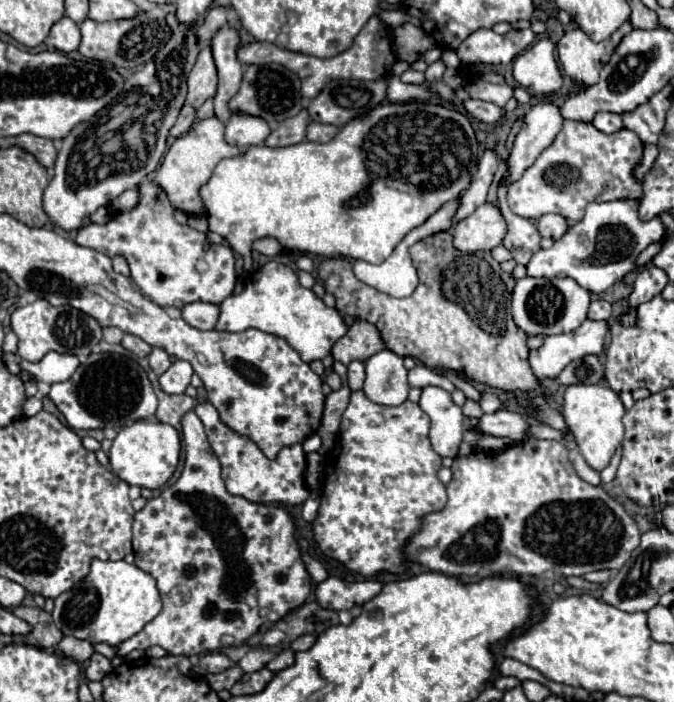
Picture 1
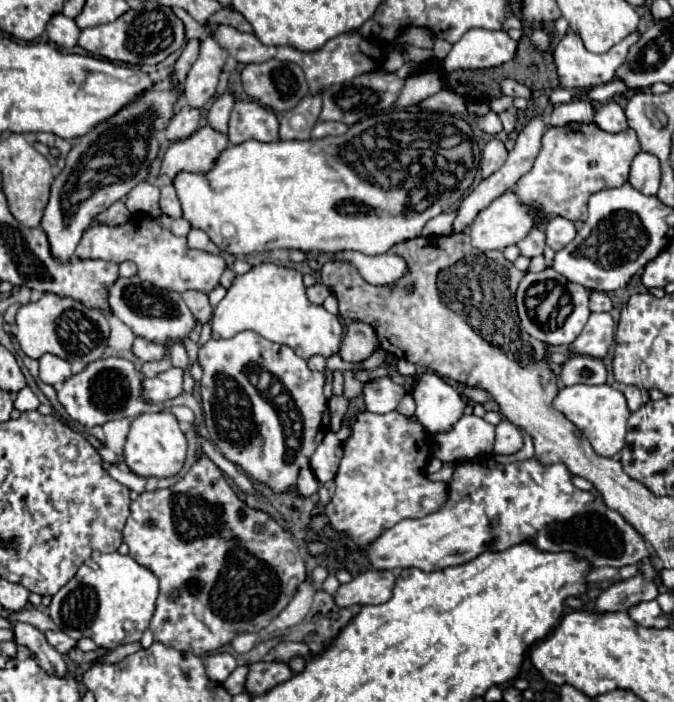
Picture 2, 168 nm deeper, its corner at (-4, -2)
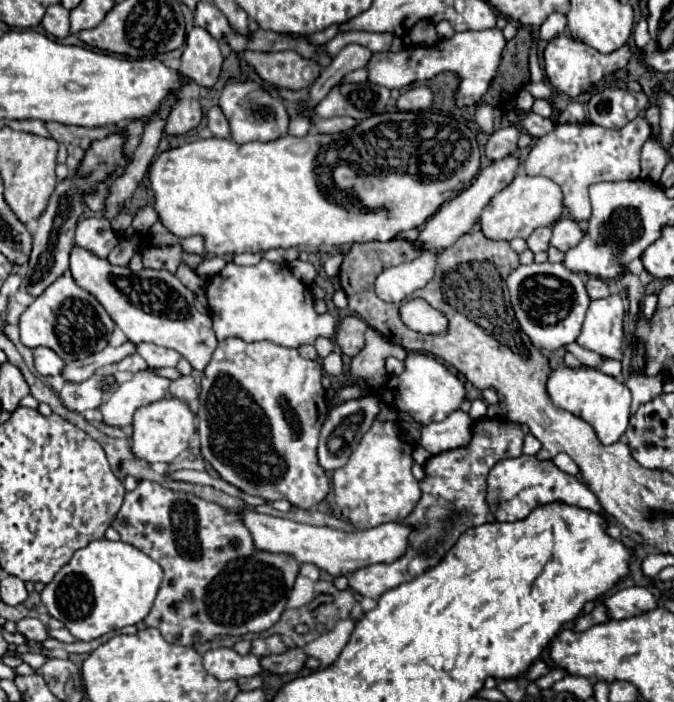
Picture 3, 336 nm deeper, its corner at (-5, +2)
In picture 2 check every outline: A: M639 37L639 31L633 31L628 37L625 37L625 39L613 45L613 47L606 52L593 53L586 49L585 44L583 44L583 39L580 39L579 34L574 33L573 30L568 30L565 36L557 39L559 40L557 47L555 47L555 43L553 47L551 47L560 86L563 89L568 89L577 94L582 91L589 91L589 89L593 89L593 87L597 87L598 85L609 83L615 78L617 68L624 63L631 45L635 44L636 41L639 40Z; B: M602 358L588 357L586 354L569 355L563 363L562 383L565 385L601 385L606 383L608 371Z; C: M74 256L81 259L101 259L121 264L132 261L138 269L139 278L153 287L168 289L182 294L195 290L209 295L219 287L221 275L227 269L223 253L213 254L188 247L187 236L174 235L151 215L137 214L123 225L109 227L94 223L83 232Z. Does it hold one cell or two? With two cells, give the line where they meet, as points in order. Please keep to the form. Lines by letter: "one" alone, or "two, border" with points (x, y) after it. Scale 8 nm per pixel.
A: one
B: one
C: one

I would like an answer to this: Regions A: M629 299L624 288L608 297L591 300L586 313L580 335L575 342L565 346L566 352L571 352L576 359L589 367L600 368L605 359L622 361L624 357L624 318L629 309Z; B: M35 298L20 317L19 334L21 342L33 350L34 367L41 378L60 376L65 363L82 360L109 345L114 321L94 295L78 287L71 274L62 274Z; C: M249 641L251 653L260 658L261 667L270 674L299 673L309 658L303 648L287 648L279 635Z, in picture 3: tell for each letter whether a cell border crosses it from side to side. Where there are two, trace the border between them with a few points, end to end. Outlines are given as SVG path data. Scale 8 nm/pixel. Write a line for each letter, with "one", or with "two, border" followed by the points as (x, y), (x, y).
A: two, border (575, 343), (583, 348), (598, 352), (605, 358)
B: two, border (32, 349), (35, 346), (47, 346), (65, 362)
C: two, border (286, 647), (282, 652), (266, 654), (260, 658)

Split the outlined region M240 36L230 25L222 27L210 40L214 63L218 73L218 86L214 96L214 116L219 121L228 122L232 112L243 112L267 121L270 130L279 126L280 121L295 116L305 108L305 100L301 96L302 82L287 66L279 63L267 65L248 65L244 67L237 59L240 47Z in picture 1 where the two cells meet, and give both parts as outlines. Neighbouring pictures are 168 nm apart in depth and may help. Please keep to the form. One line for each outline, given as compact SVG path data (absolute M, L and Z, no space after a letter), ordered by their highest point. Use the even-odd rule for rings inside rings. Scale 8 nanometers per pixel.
M228 25L219 29L209 42L218 73L214 116L223 122L228 122L232 115L228 103L239 91L245 70L244 65L237 59L237 49L241 45L239 38L238 31Z
M279 63L267 65L248 65L245 67L239 91L229 100L232 112L243 112L267 121L270 130L279 126L280 121L295 116L305 108L305 100L301 96L302 82L287 66Z

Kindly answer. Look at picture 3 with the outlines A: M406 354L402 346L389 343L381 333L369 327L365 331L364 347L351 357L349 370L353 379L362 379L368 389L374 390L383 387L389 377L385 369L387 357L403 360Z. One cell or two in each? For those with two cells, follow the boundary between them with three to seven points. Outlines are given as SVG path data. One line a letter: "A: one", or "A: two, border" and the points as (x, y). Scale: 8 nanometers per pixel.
A: one

